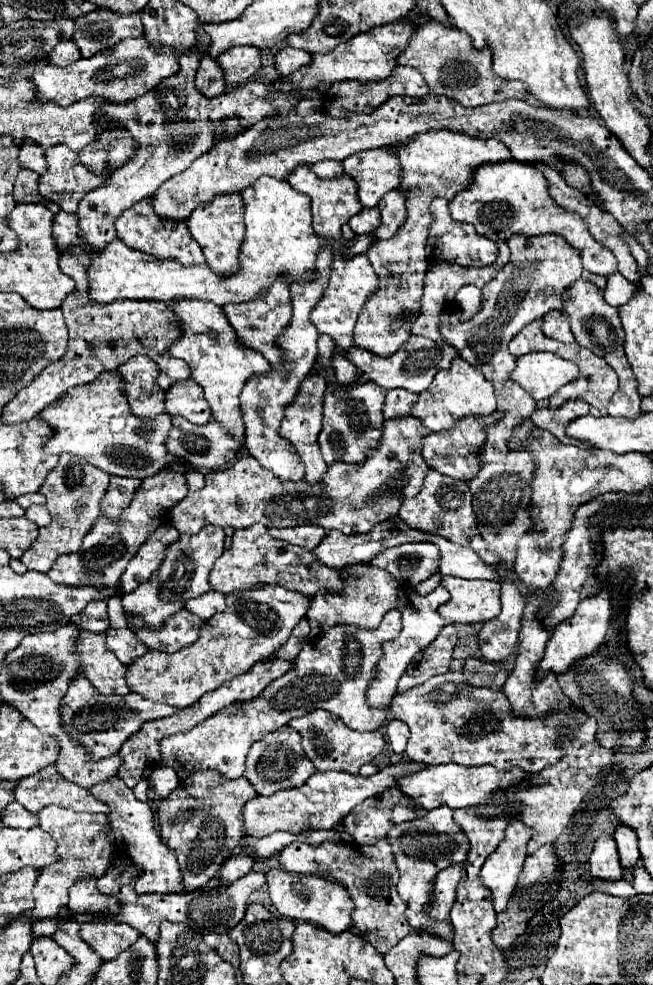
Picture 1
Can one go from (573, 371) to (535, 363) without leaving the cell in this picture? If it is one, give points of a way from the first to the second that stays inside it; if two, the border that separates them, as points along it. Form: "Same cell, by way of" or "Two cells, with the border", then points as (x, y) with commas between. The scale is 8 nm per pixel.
Same cell, by way of (546, 365)

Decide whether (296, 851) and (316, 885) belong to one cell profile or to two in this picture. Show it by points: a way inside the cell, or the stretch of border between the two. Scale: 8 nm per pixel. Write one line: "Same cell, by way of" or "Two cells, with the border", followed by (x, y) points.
Two cells, with the border (277, 865), (280, 869), (285, 870), (285, 872), (311, 873), (326, 876), (335, 880), (335, 882), (340, 882), (349, 891), (353, 901)

